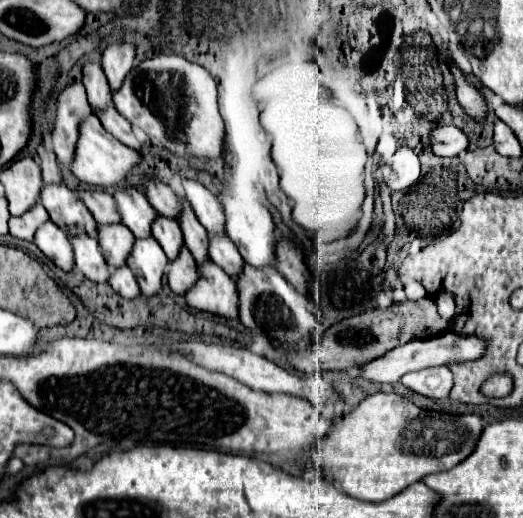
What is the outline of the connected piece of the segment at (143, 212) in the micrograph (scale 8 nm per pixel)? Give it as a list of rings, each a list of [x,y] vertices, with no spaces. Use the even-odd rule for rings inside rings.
[[[124,188],[120,192],[114,192],[114,198],[118,202],[122,224],[128,226],[136,238],[150,238],[152,224],[158,214],[146,196],[134,188]]]

